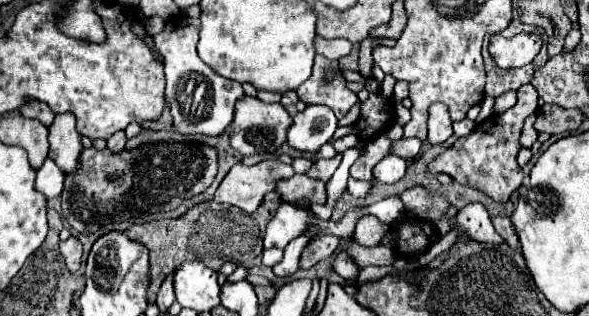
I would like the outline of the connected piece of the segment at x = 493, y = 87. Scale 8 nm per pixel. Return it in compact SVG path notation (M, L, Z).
M484 49L484 65L486 65L486 73L488 73L486 95L498 97L498 95L502 95L506 91L517 91L522 85L530 83L534 71L540 69L540 65L544 65L546 61L548 61L546 49L542 49L542 53L536 55L536 58L524 67L498 69L498 65L490 57L488 49Z

